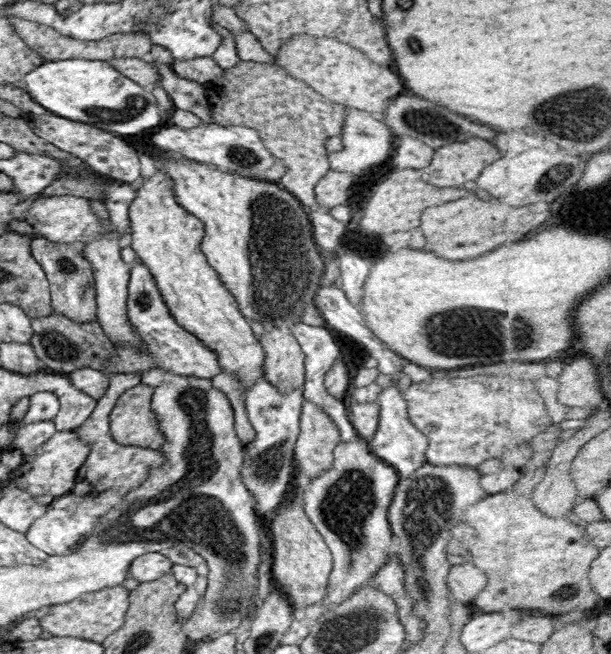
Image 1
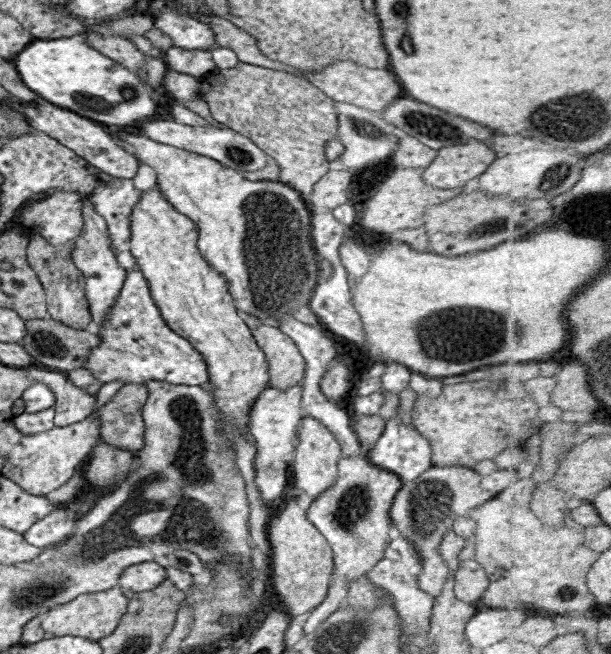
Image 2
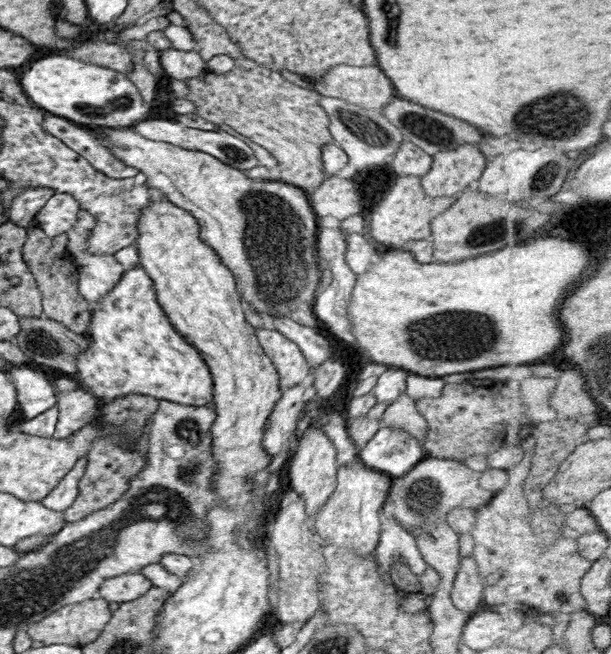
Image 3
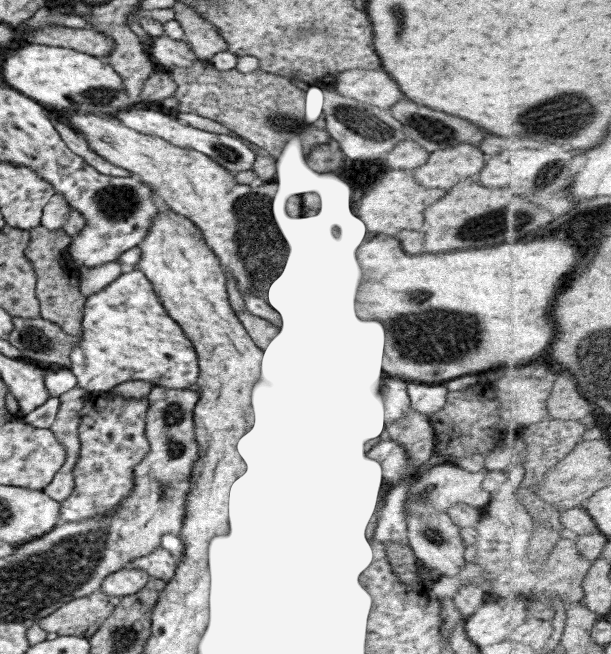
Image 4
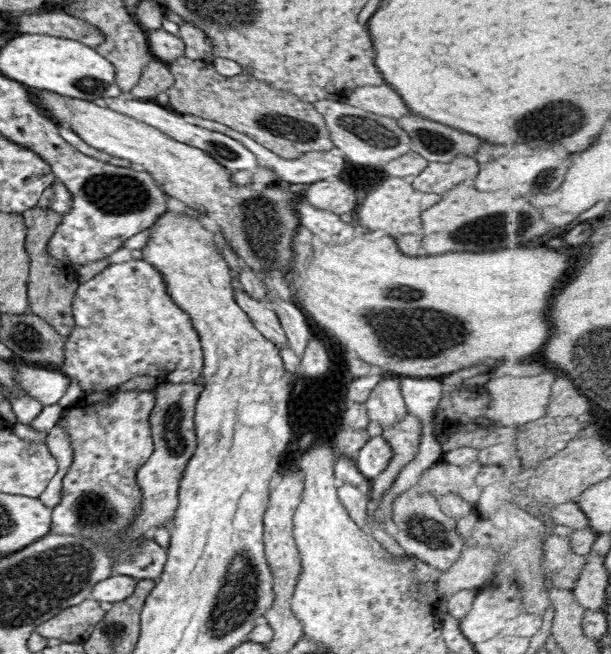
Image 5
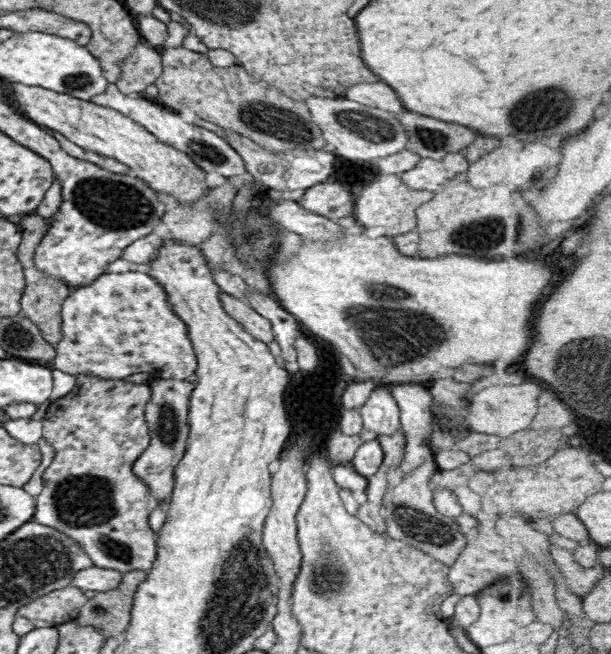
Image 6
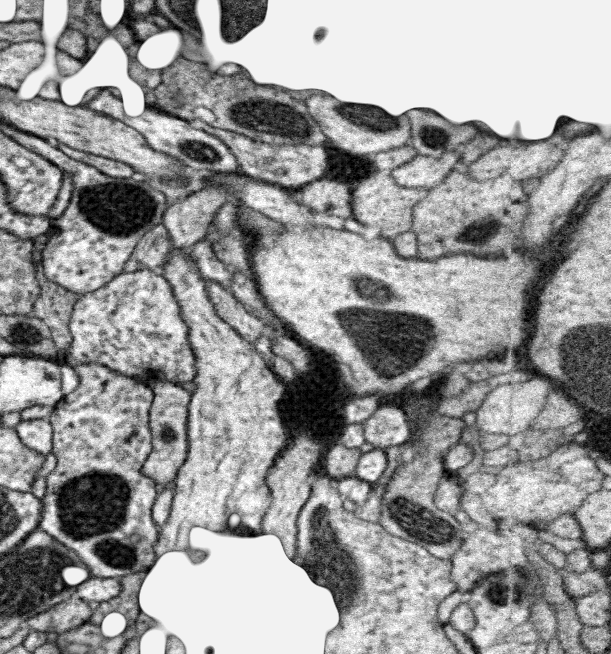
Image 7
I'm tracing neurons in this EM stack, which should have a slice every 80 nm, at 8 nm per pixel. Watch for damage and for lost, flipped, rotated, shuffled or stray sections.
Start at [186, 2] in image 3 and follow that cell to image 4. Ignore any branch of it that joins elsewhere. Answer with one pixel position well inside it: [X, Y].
[205, 40]

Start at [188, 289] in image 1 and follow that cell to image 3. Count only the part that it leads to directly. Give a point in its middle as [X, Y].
[209, 618]

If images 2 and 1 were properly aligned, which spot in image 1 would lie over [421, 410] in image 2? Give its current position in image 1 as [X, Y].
[415, 405]

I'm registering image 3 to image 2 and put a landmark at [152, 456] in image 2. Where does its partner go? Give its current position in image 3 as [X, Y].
[156, 471]

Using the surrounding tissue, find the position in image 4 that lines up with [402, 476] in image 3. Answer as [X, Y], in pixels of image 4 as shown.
[408, 482]

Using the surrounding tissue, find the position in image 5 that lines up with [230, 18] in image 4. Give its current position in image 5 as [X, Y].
[232, 23]

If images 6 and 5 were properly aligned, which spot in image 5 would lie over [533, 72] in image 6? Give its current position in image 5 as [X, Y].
[540, 88]

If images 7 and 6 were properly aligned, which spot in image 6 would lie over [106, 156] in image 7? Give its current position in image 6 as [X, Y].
[101, 149]

